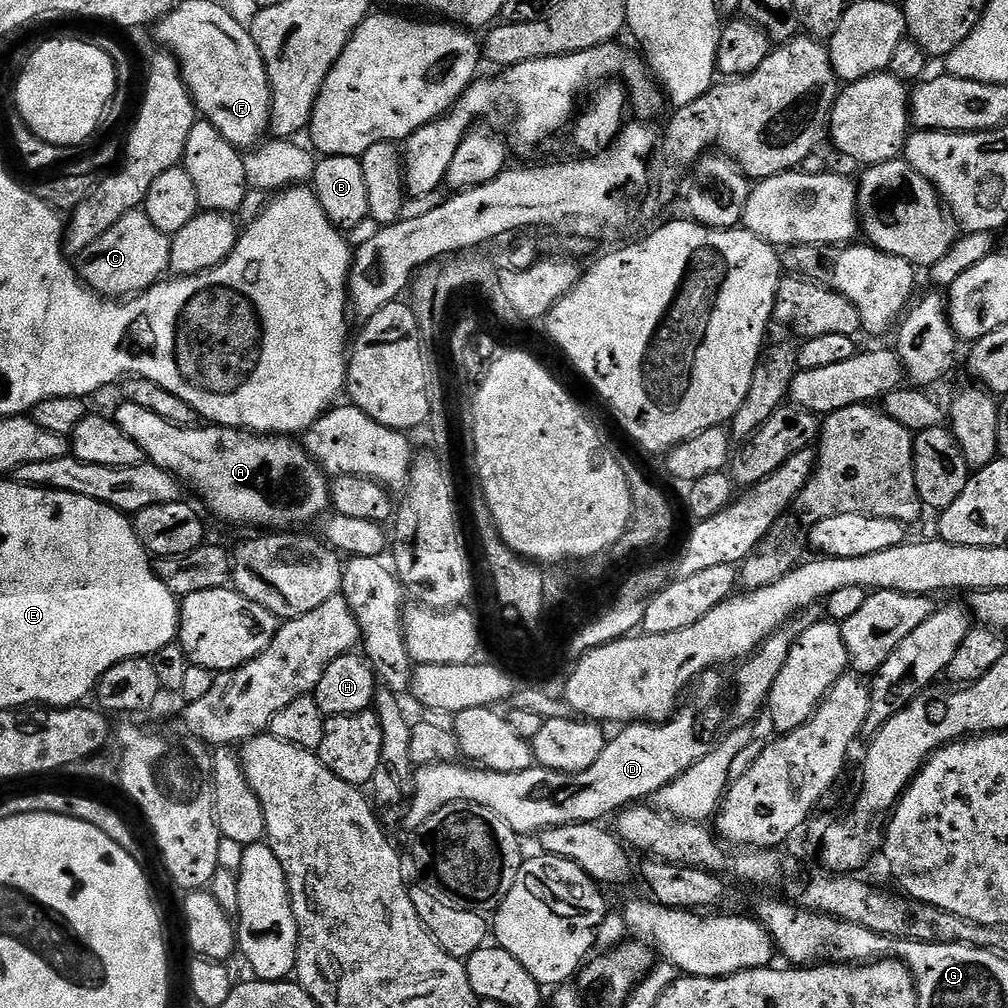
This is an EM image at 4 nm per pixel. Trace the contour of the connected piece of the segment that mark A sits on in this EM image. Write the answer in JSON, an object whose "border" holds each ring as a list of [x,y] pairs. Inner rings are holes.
{"border":[[[127,402],[114,410],[114,419],[122,434],[127,434],[134,438],[134,442],[138,442],[151,463],[166,469],[187,487],[189,484],[208,503],[210,511],[217,512],[226,520],[276,524],[272,526],[300,526],[303,520],[312,520],[320,515],[323,517],[329,511],[329,477],[313,460],[303,443],[291,435],[253,434],[248,430],[221,426],[196,428],[197,426],[172,424],[166,418],[158,418],[154,410],[142,410],[142,406]]]}

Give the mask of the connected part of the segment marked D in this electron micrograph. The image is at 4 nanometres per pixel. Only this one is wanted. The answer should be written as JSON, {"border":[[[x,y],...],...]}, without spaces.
{"border":[[[785,626],[780,629],[779,632],[775,632],[768,640],[765,640],[751,656],[745,656],[742,660],[737,660],[727,666],[717,666],[708,669],[700,676],[696,678],[695,684],[692,685],[690,691],[687,693],[686,699],[677,707],[676,711],[663,722],[633,722],[627,726],[621,727],[620,732],[616,737],[609,739],[604,745],[602,754],[598,754],[598,762],[594,762],[594,766],[590,766],[586,770],[581,772],[554,772],[549,768],[542,768],[539,766],[533,766],[526,770],[518,770],[518,774],[502,774],[501,772],[489,772],[487,770],[481,770],[476,766],[465,766],[463,763],[457,762],[454,764],[435,764],[434,766],[426,766],[425,768],[416,768],[414,772],[414,779],[412,782],[412,791],[410,793],[410,801],[412,805],[408,808],[408,824],[412,827],[412,830],[419,830],[420,827],[426,822],[426,818],[430,818],[434,814],[438,814],[438,810],[442,810],[442,806],[450,806],[454,802],[470,802],[471,804],[477,804],[483,808],[490,809],[495,816],[502,818],[502,822],[506,822],[506,826],[510,826],[510,830],[514,830],[517,834],[525,834],[524,832],[533,832],[533,834],[539,834],[546,828],[554,828],[556,826],[566,826],[567,824],[595,824],[603,821],[603,816],[611,817],[613,814],[619,813],[621,810],[635,805],[637,802],[644,802],[647,798],[655,797],[656,792],[662,790],[670,782],[674,782],[678,779],[684,771],[690,770],[692,766],[702,758],[705,758],[710,754],[712,748],[714,748],[721,741],[725,735],[726,730],[743,728],[750,724],[750,720],[767,705],[768,695],[770,690],[774,686],[774,678],[778,678],[778,670],[782,670],[782,666],[786,662],[786,658],[790,654],[790,646],[794,646],[796,641],[797,629],[792,626]]]}

